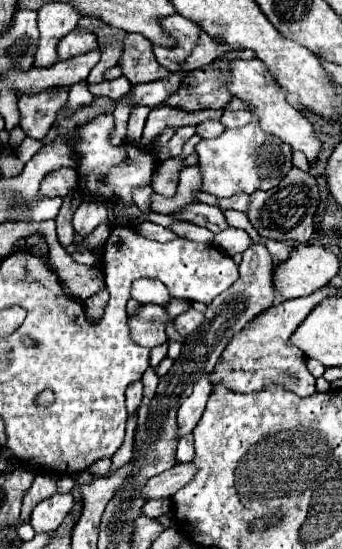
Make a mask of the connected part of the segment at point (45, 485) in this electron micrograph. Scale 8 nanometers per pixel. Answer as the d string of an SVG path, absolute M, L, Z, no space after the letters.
M38 473L32 487L26 491L26 495L22 497L22 513L20 513L20 519L28 519L32 509L48 499L52 493L56 491L56 477L54 475L48 475L48 473Z

